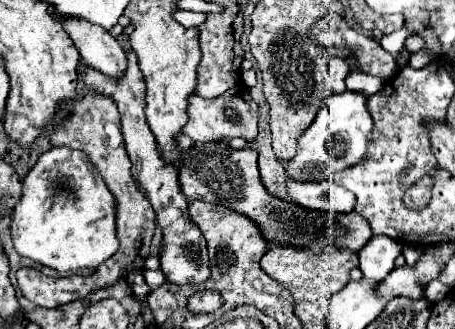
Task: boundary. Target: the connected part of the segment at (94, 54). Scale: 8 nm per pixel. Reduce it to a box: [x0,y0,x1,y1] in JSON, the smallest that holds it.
[56,16,126,78]

